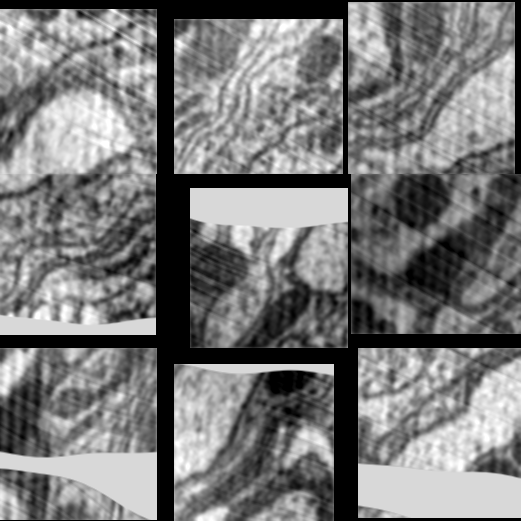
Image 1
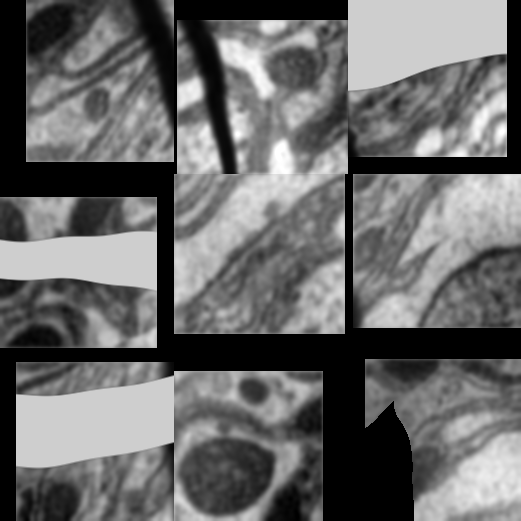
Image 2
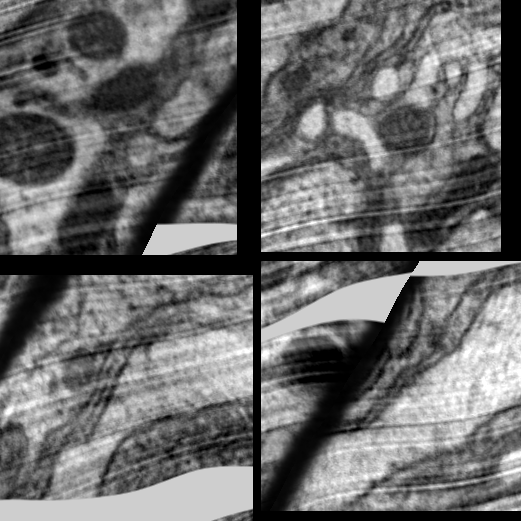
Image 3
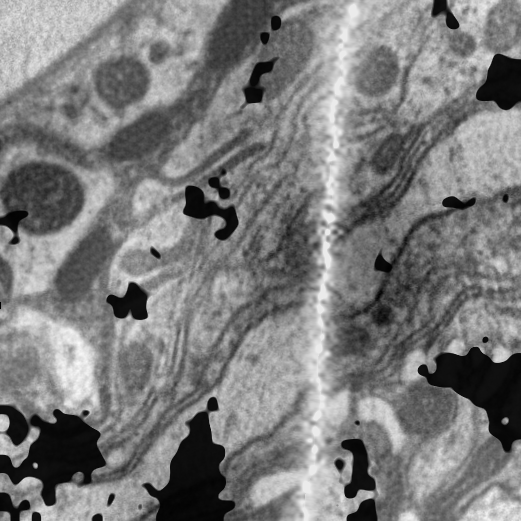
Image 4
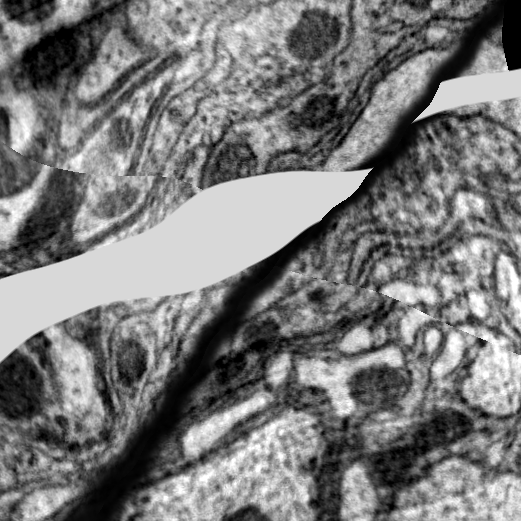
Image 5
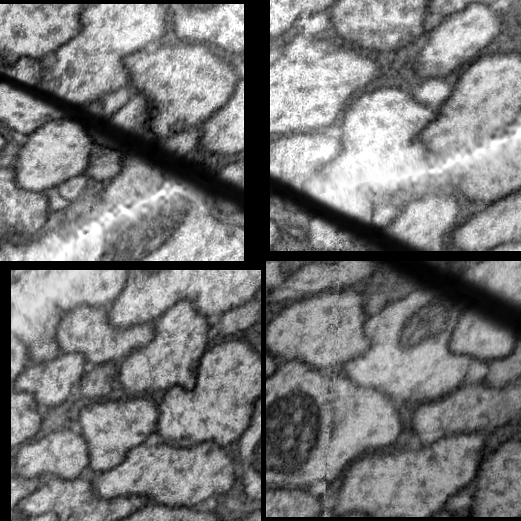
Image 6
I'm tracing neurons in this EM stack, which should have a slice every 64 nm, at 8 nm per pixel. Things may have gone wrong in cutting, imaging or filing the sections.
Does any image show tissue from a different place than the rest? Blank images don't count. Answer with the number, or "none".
6

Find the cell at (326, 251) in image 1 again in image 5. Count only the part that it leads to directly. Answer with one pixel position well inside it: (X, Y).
(499, 381)

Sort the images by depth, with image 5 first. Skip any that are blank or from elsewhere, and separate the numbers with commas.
5, 2, 3, 4, 1

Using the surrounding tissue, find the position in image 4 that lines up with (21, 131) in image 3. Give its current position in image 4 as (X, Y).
(38, 181)

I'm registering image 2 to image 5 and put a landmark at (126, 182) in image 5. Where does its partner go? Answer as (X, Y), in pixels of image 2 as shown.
(60, 139)

